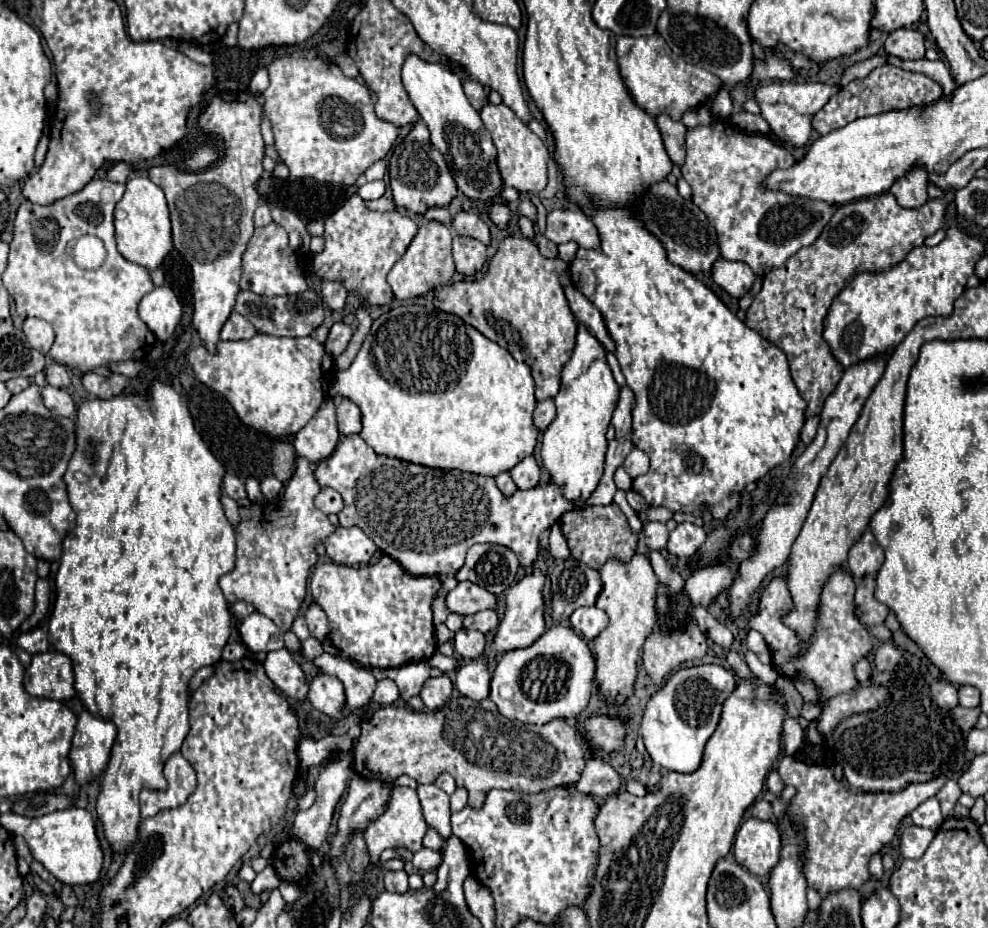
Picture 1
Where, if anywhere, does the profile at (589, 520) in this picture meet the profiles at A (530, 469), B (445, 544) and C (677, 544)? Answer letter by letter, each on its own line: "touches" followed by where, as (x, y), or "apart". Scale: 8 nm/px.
A: apart
B: touches (569, 510)
C: apart

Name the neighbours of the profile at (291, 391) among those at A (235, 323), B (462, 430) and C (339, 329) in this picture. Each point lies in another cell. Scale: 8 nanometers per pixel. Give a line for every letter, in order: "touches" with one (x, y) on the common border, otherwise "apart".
A: touches (238, 339)
B: touches (331, 382)
C: touches (326, 351)

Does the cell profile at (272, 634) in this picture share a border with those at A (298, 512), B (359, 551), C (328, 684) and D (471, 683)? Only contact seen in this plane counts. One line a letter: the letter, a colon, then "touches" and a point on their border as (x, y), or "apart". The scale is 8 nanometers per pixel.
A: touches (274, 621)
B: apart
C: apart
D: apart

